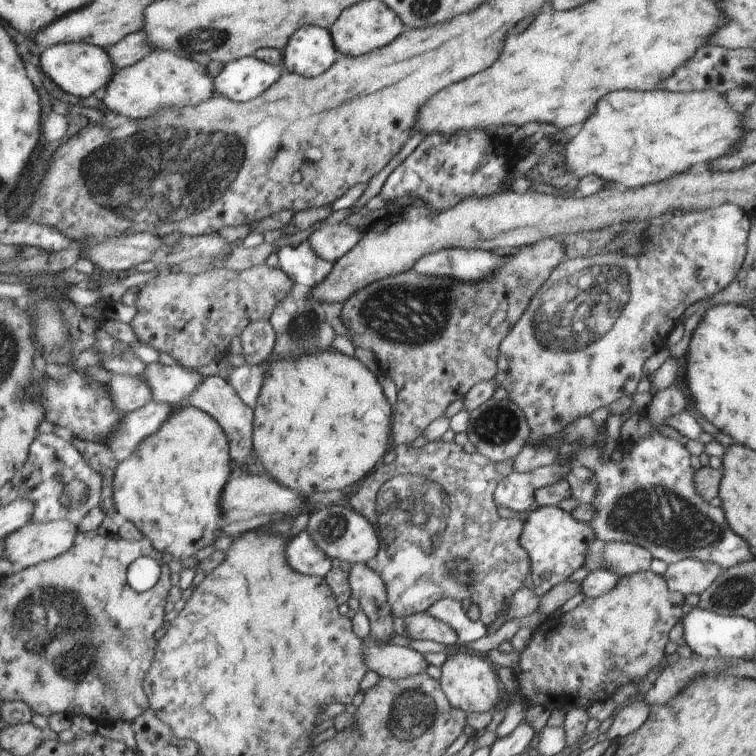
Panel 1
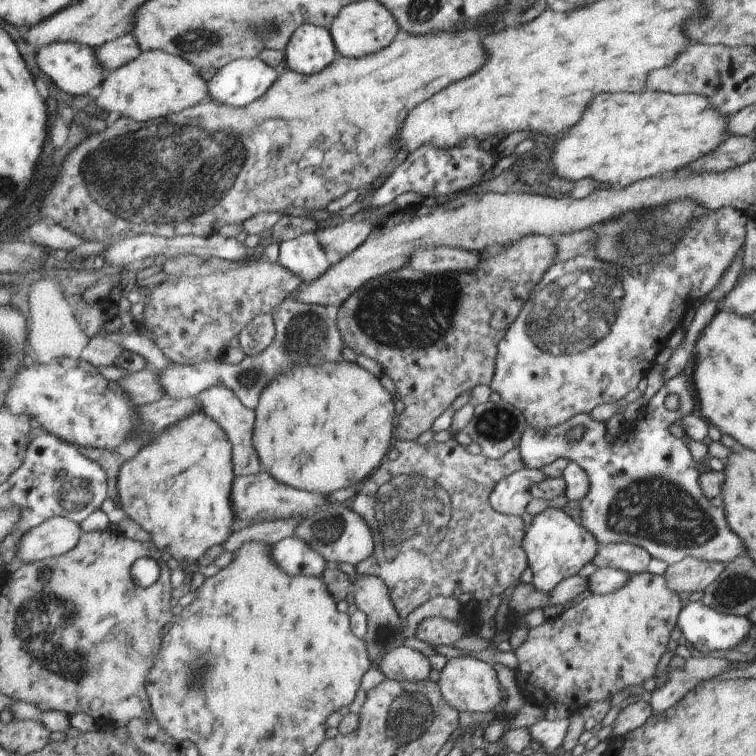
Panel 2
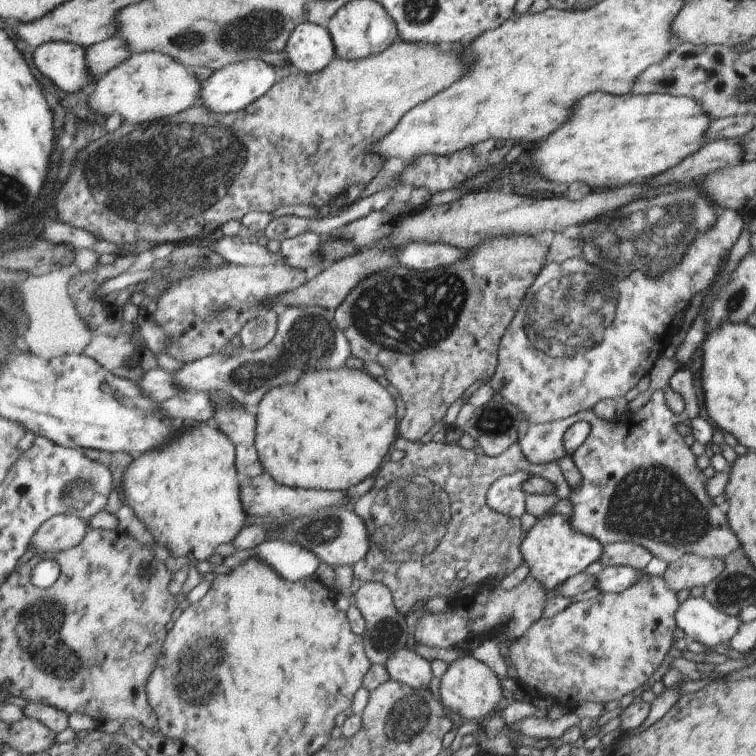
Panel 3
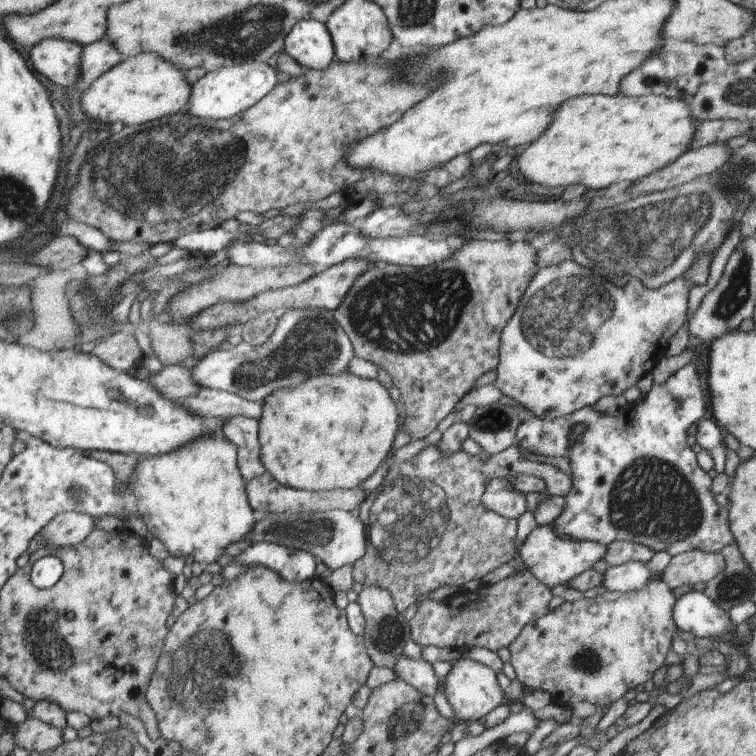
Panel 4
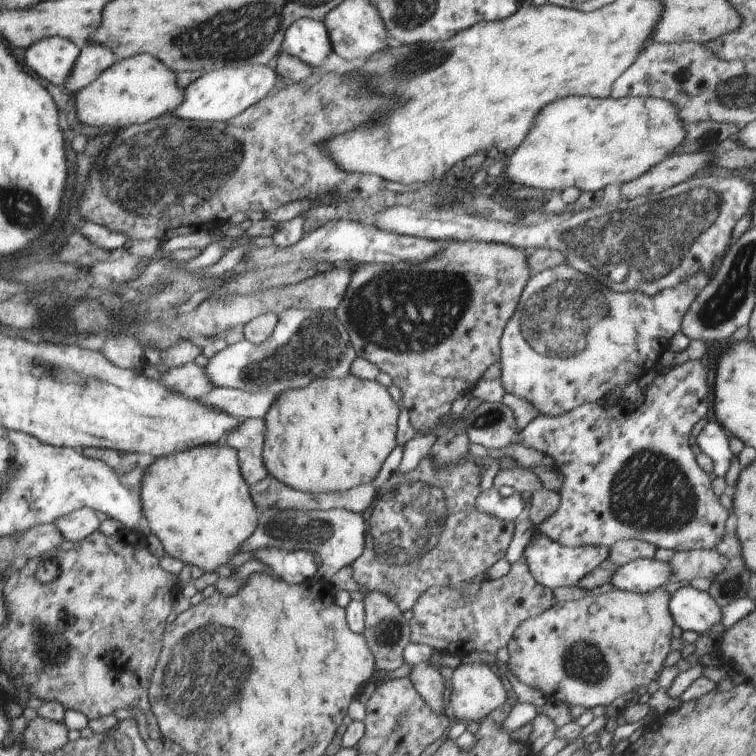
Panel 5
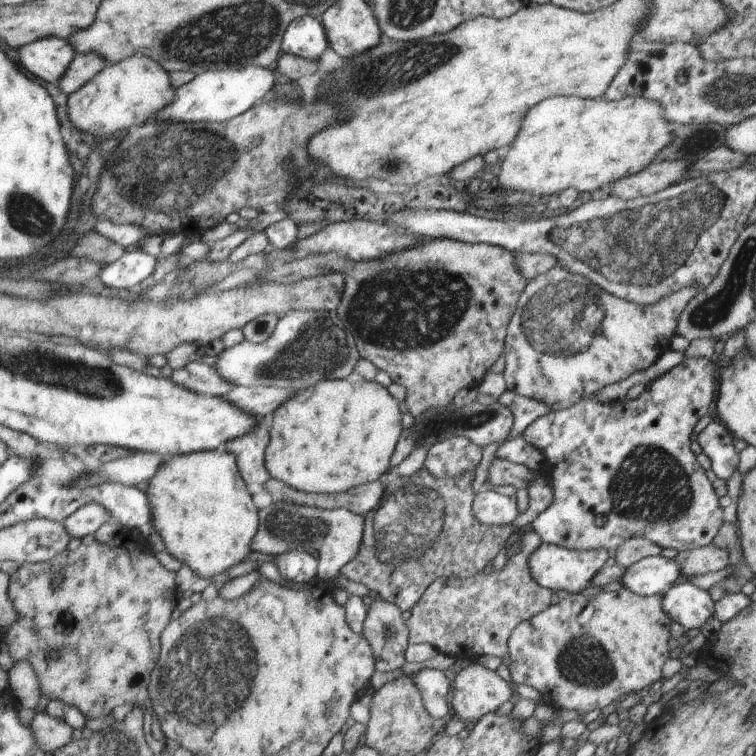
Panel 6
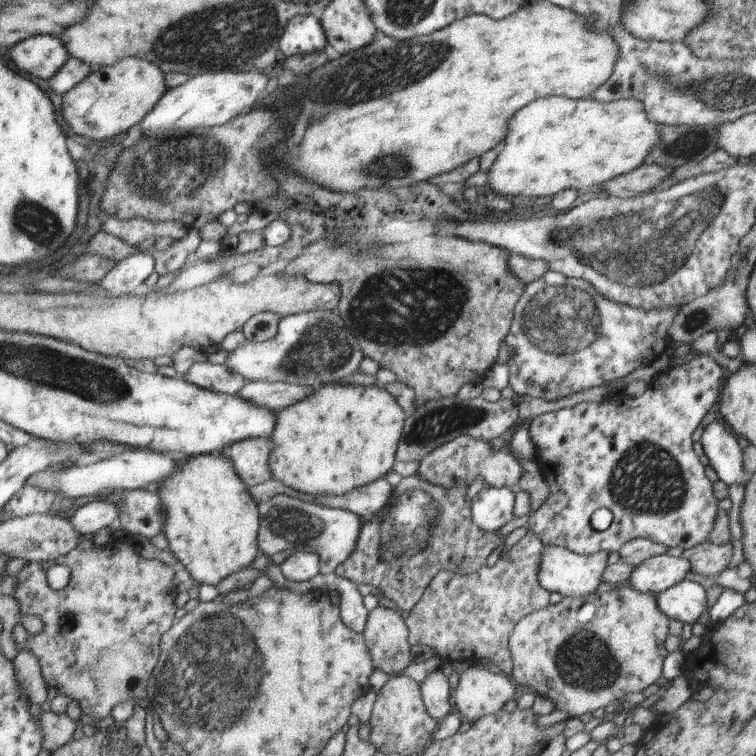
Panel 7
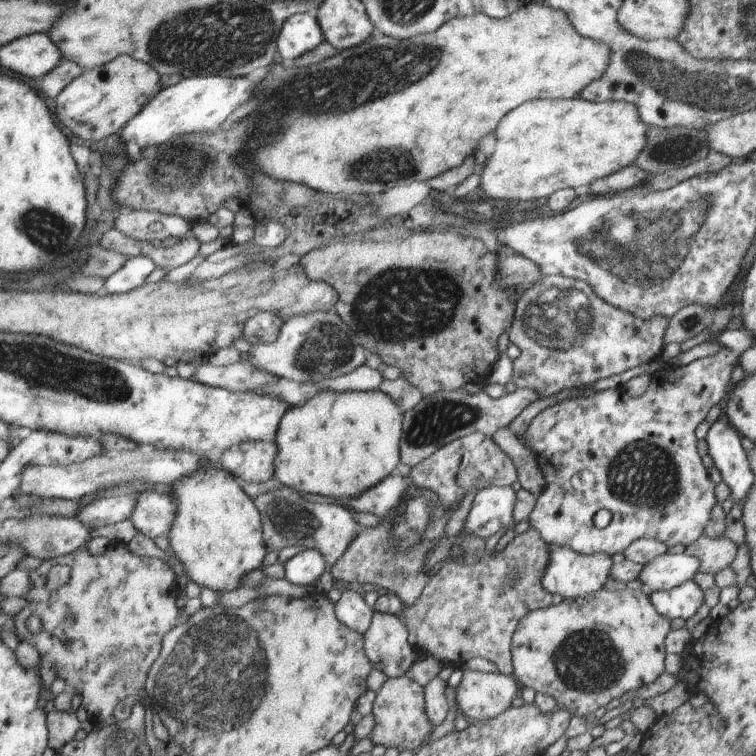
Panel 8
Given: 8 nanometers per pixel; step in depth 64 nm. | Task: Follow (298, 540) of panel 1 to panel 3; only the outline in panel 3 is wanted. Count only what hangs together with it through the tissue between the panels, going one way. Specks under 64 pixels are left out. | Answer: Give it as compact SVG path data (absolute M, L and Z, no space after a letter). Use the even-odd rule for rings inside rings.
M286 539L266 541L250 550L237 550L223 559L223 564L233 569L249 558L259 558L267 562L286 580L302 580L314 576L320 559L301 544Z

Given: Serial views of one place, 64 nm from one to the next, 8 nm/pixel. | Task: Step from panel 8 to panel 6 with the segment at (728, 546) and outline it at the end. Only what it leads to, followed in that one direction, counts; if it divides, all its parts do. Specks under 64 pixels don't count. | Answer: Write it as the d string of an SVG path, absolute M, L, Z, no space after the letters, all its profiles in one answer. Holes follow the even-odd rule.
M714 544L706 545L697 549L688 551L679 551L674 560L680 565L682 576L698 576L699 574L712 574L712 572L720 572L722 568L729 565L729 552L719 549Z

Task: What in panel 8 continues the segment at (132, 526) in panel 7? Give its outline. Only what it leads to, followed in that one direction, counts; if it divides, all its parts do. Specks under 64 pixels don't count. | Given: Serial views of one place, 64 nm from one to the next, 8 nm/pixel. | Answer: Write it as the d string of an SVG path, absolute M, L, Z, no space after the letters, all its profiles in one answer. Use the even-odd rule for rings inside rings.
M158 487L139 494L130 520L139 532L154 540L158 536L168 537L175 512L171 492L167 487Z

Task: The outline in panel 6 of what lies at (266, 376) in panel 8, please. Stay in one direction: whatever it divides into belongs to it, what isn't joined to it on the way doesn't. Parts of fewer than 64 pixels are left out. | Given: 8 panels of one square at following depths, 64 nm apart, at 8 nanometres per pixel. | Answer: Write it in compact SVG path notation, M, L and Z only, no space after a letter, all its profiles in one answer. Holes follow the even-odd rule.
M201 360L173 370L168 379L174 384L191 389L199 396L220 397L234 386L226 382L213 366L204 364Z

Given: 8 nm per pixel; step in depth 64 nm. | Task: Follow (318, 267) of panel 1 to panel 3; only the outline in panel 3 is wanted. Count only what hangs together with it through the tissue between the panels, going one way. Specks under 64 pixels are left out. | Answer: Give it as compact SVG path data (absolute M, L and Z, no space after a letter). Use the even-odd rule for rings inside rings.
M314 231L300 233L298 236L291 236L281 242L279 252L283 257L284 264L301 271L312 268L312 262L318 266L323 258L318 255L321 250L322 237Z

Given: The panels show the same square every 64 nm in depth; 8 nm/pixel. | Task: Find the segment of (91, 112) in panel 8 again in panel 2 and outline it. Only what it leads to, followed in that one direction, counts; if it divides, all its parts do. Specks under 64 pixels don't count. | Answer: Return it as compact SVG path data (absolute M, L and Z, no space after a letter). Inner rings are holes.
M162 50L143 52L134 62L114 70L102 84L102 94L96 99L98 106L109 113L134 120L152 120L194 107L208 99L208 84L183 57Z

